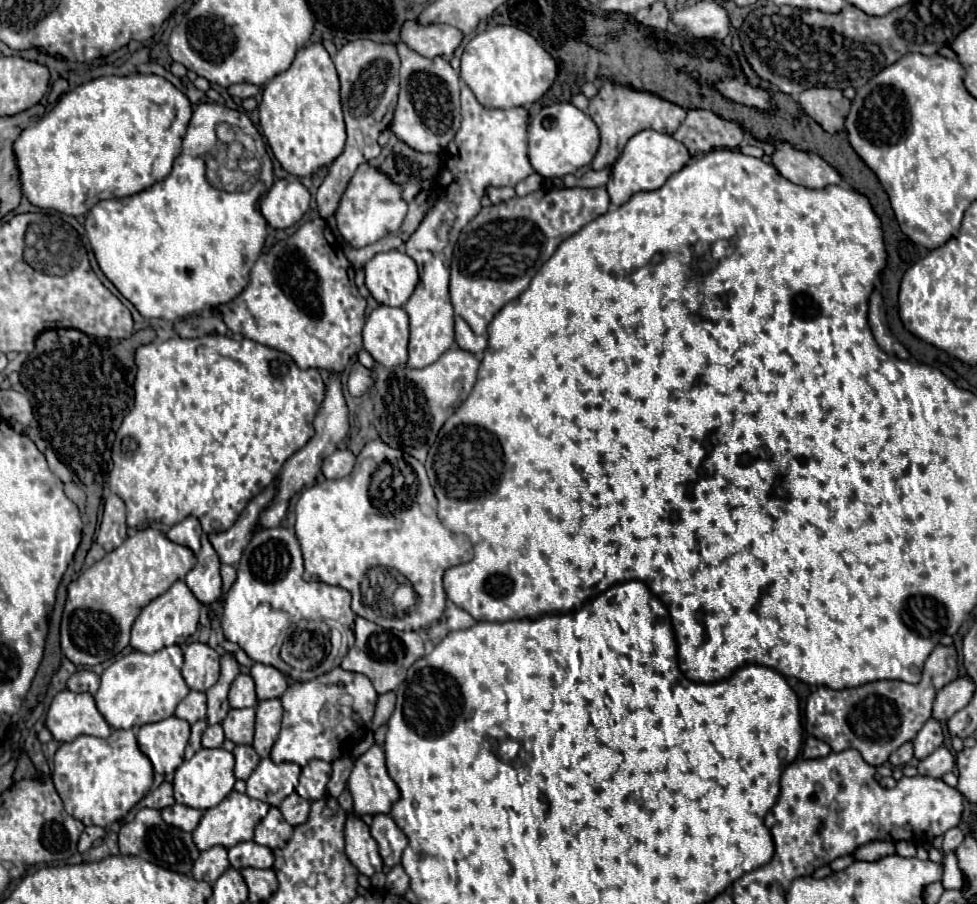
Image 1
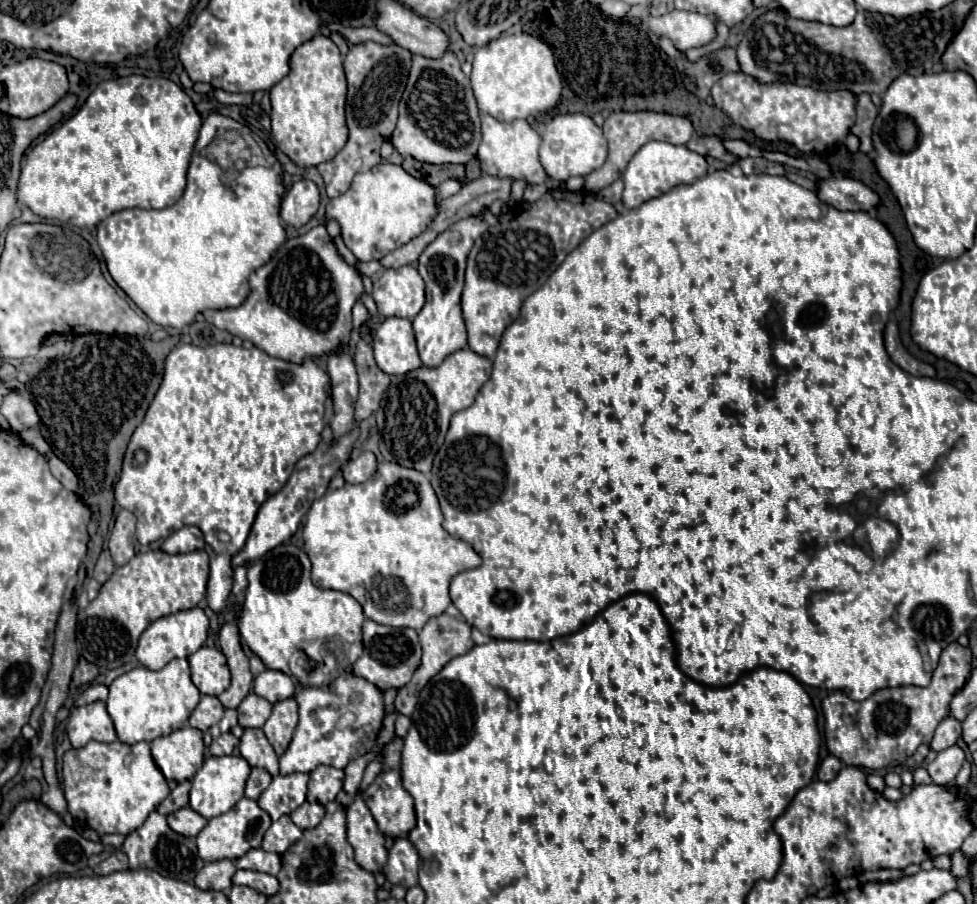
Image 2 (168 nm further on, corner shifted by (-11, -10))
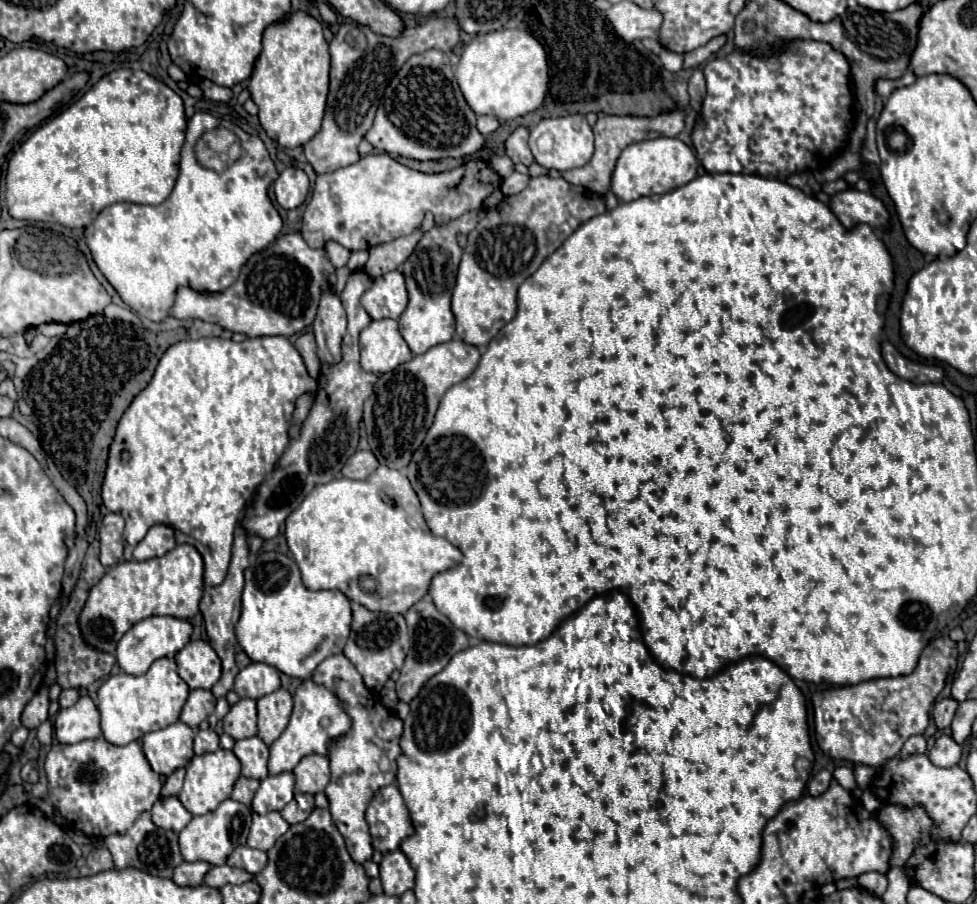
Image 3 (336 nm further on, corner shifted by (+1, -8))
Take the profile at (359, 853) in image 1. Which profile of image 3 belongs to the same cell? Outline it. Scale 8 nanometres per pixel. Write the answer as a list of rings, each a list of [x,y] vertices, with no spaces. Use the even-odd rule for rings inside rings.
[[[336,654],[326,658],[312,676],[314,682],[324,684],[334,690],[338,698],[346,704],[346,712],[354,720],[348,734],[344,734],[338,742],[330,746],[330,772],[332,780],[326,786],[326,796],[330,800],[330,814],[346,840],[348,854],[354,862],[364,864],[372,858],[372,838],[368,834],[368,824],[364,820],[364,812],[374,792],[384,784],[392,784],[396,780],[396,758],[400,754],[398,738],[402,734],[402,720],[382,706],[380,696],[368,690],[344,654]]]

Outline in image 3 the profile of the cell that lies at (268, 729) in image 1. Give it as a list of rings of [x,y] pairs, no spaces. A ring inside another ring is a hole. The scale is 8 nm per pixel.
[[[284,688],[258,700],[258,738],[272,744],[286,728],[292,712],[292,696]]]

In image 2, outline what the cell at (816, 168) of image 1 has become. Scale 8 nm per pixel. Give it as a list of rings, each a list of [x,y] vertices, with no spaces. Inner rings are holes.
[[[830,178],[818,182],[818,196],[826,204],[842,212],[874,212],[880,206],[880,198],[874,190],[852,178]]]

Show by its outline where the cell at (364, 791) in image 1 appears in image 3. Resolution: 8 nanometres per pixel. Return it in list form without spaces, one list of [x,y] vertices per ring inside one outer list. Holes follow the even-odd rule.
[[[394,784],[374,794],[366,810],[366,822],[370,826],[372,846],[382,854],[400,848],[400,842],[414,832],[408,808]]]

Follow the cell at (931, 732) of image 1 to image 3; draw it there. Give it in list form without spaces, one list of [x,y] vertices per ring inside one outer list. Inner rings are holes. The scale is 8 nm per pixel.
[[[944,698],[944,700],[938,700],[934,704],[934,710],[932,710],[932,720],[936,724],[938,730],[946,730],[954,718],[954,712],[956,712],[956,706],[958,702],[952,700],[952,698]]]

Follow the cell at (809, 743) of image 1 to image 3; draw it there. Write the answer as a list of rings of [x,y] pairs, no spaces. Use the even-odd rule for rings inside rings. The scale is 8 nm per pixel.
[[[822,768],[818,774],[814,774],[814,776],[810,778],[810,782],[808,782],[808,794],[810,794],[810,796],[822,794],[822,792],[828,788],[830,780],[832,780],[832,774],[830,774],[826,768]]]

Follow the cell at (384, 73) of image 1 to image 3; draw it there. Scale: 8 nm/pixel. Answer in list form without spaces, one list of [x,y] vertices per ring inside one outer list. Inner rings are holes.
[[[432,18],[426,24],[406,28],[402,36],[388,38],[378,36],[370,28],[346,22],[340,26],[338,34],[330,42],[330,94],[326,104],[326,114],[320,132],[304,146],[306,158],[312,164],[316,174],[328,174],[338,168],[350,166],[360,160],[358,144],[372,128],[380,98],[384,96],[386,86],[394,78],[394,74],[402,68],[402,64],[412,56],[426,52],[430,48],[438,48],[442,52],[450,52],[460,38],[460,28],[452,18]]]

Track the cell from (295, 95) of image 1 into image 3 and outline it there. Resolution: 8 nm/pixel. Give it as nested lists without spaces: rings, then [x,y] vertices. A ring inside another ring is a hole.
[[[304,12],[266,28],[262,54],[256,60],[248,90],[258,106],[258,118],[266,134],[284,148],[298,148],[320,132],[328,98],[330,54],[322,36],[322,24]]]

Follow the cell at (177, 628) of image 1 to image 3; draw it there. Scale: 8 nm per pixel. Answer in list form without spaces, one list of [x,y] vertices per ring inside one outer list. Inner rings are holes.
[[[150,616],[150,618],[144,618],[144,620],[136,622],[132,626],[132,630],[126,632],[122,636],[122,640],[118,642],[118,650],[116,650],[118,666],[126,674],[140,676],[150,668],[150,664],[154,660],[158,660],[158,658],[174,658],[190,642],[190,636],[192,636],[192,624],[188,620],[174,618],[174,616]]]

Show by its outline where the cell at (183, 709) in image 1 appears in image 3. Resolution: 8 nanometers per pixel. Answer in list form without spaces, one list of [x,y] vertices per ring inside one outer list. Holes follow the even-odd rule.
[[[192,690],[182,708],[180,720],[188,724],[192,730],[196,730],[198,724],[212,714],[214,706],[216,706],[216,698],[210,690]]]

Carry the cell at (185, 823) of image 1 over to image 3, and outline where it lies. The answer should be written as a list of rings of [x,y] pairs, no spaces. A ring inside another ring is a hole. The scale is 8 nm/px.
[[[176,796],[170,798],[160,798],[154,808],[152,808],[152,820],[156,826],[172,832],[180,832],[190,820],[192,814],[180,804]]]

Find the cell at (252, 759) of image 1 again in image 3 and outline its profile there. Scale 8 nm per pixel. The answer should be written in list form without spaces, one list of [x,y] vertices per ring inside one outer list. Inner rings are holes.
[[[240,776],[240,778],[236,780],[236,784],[234,784],[232,798],[234,798],[234,800],[238,800],[238,802],[242,802],[242,804],[246,804],[246,806],[250,806],[250,802],[252,802],[252,798],[254,798],[254,794],[256,794],[258,786],[260,786],[260,782],[258,782],[258,780]]]

